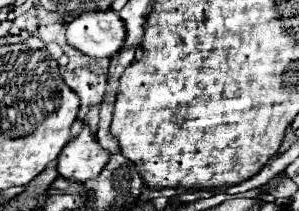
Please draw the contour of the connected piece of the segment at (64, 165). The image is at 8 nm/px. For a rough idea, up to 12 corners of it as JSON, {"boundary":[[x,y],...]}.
{"boundary":[[89,127],[63,147],[57,171],[67,181],[89,183],[109,153]]}

